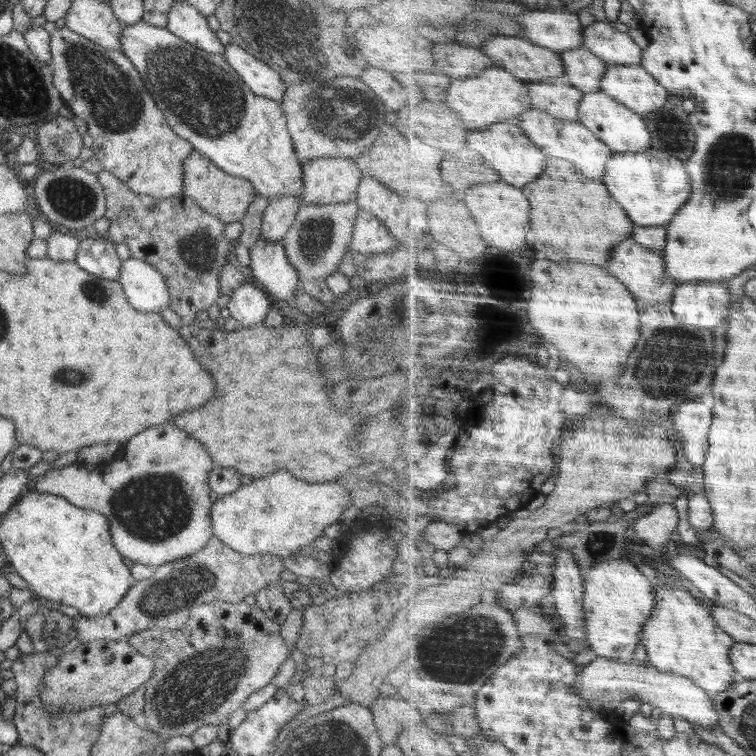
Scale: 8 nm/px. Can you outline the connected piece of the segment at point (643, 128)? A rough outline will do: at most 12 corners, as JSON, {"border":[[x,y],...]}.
{"border":[[604,90],[580,122],[615,152],[654,146],[647,119]]}

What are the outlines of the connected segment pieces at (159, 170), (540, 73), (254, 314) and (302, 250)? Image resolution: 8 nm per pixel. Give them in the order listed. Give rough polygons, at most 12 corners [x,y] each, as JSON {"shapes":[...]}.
{"shapes":[[[66,26],[50,69],[93,156],[132,192],[184,195],[192,143],[122,51]],[[496,36],[481,48],[527,82],[568,75],[559,51],[524,36]],[[237,287],[227,308],[240,327],[262,324],[271,303],[259,287]],[[356,200],[302,204],[281,241],[300,280],[339,270]]]}

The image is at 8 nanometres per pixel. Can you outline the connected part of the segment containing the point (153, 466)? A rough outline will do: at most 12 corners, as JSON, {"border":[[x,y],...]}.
{"border":[[174,422],[33,490],[108,519],[133,563],[213,535],[210,454]]}

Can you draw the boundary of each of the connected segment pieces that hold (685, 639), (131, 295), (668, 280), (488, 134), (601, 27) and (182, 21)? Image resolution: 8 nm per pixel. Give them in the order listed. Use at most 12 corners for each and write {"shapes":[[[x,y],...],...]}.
{"shapes":[[[656,581],[648,661],[713,697],[736,682],[736,638],[673,582]],[[137,258],[121,261],[126,298],[160,312],[171,295],[164,277]],[[634,237],[614,250],[610,272],[640,305],[671,306],[681,286],[667,254]],[[516,121],[472,132],[470,146],[520,188],[548,166]],[[614,21],[583,28],[584,45],[611,65],[642,65],[646,49]],[[174,2],[166,28],[210,54],[224,44],[206,17],[188,2]]]}

